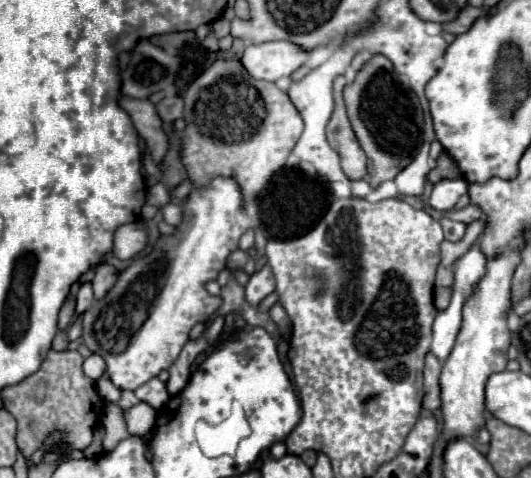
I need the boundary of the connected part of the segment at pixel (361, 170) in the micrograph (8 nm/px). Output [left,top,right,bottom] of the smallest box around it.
[328,76,366,180]

